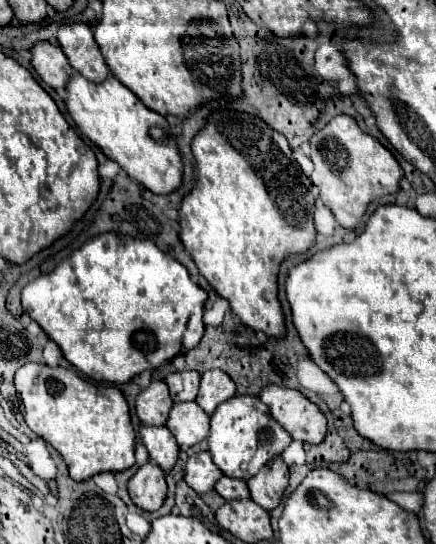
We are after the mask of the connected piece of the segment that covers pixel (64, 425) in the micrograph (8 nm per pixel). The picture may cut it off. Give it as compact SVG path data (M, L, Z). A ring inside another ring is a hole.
M26 364L16 372L16 392L22 402L22 414L30 430L40 436L44 442L54 446L64 462L68 464L70 476L74 480L88 480L94 474L100 472L122 472L126 468L134 466L134 444L136 444L136 432L130 422L130 412L126 398L116 386L94 386L86 380L82 380L74 370L68 368L52 368L44 364Z

